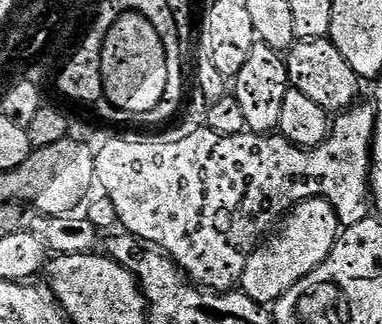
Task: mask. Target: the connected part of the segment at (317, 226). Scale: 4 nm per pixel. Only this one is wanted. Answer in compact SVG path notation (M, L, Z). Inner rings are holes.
M313 197L310 201L295 205L282 218L276 232L267 236L252 251L248 267L244 267L240 292L263 307L273 306L273 301L281 302L283 295L300 279L304 279L304 275L308 275L313 269L320 267L324 259L328 259L332 247L338 242L339 232L340 222L329 201Z

